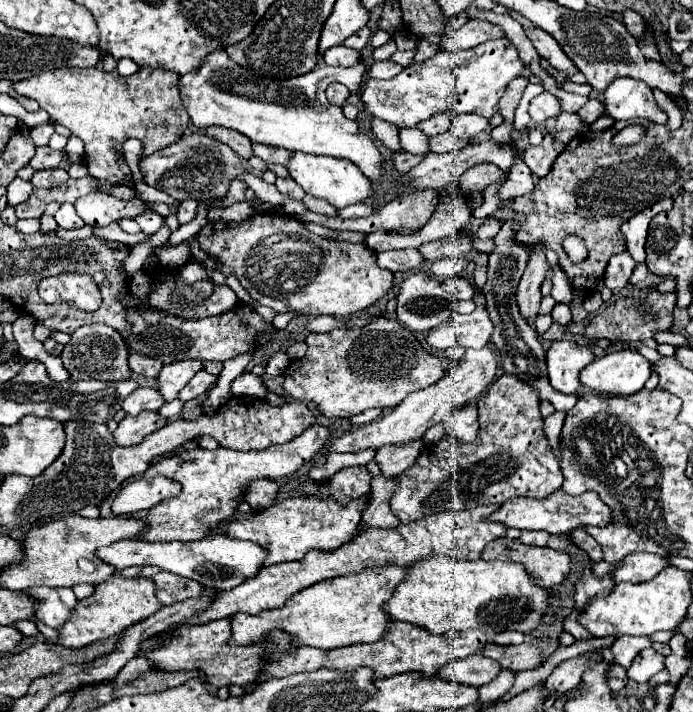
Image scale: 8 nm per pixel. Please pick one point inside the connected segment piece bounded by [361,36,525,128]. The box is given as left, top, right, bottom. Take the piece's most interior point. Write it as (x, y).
(473, 80)

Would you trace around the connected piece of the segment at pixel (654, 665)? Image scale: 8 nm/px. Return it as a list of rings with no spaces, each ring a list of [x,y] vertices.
[[[647,648],[641,650],[631,668],[627,668],[627,676],[635,682],[649,682],[661,670],[665,670],[665,656],[653,648]]]

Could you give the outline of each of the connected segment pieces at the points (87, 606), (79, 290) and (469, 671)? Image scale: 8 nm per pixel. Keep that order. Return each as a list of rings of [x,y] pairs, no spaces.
[[[113,576],[101,584],[95,586],[93,596],[79,600],[77,608],[73,610],[71,618],[65,622],[65,626],[59,628],[59,642],[67,648],[83,648],[97,640],[105,640],[109,636],[125,632],[129,626],[153,616],[157,610],[161,610],[163,604],[157,600],[155,584],[151,578],[121,578]]]
[[[61,274],[39,282],[39,296],[47,304],[69,302],[79,310],[93,312],[101,306],[101,296],[93,278],[87,274]]]
[[[475,654],[465,660],[455,660],[447,664],[439,674],[455,684],[469,684],[469,686],[483,686],[495,680],[495,676],[501,672],[501,666],[495,660],[489,660],[487,656]]]

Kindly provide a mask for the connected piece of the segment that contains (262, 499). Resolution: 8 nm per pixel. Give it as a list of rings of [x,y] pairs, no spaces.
[[[253,480],[245,492],[245,502],[253,510],[267,510],[275,504],[279,486],[273,480]]]

